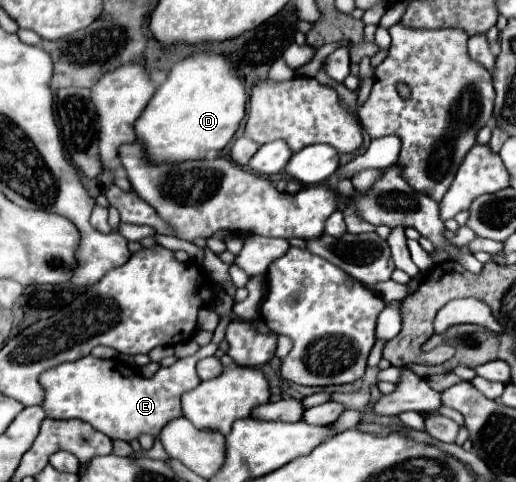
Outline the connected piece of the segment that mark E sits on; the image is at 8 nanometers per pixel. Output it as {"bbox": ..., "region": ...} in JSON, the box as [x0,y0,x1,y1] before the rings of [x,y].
{"bbox":[40,345,216,441],"region":[[[216,345],[200,347],[198,353],[178,359],[170,367],[158,369],[148,379],[138,375],[136,369],[128,367],[120,359],[104,361],[88,355],[84,359],[58,365],[40,377],[40,383],[46,389],[46,397],[42,403],[46,409],[46,417],[86,421],[94,429],[106,433],[110,439],[132,441],[142,433],[156,437],[170,419],[182,415],[182,393],[200,385],[200,377],[196,375],[196,363],[202,357],[214,355],[214,351]]]}

